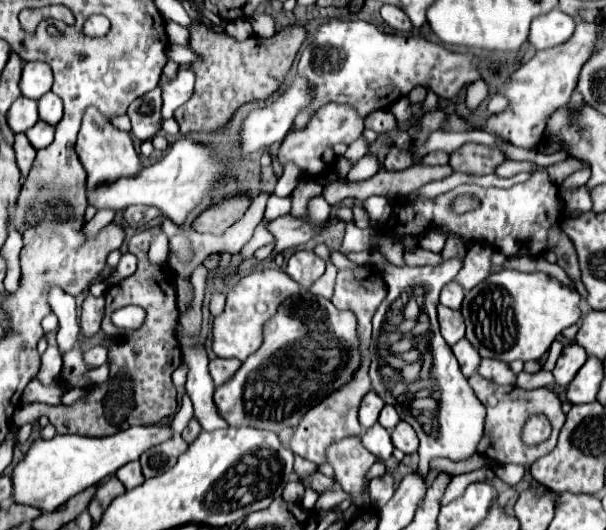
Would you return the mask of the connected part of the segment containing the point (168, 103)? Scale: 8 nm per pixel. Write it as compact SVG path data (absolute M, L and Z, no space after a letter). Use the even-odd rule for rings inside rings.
M189 68L179 70L173 80L161 84L163 100L161 115L164 120L172 118L177 108L183 106L193 96L193 84L195 74Z

